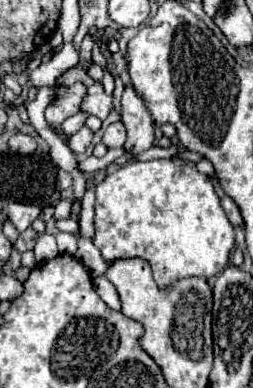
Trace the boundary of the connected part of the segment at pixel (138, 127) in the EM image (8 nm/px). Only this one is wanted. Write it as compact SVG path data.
M126 85L122 93L121 121L128 131L128 153L142 153L154 145L154 121L142 103L142 95L134 91L134 85Z

